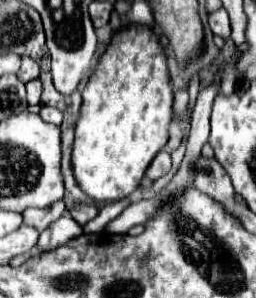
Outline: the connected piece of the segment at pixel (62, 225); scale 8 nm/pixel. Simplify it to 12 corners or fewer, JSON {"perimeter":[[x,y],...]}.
{"perimeter":[[70,213],[40,233],[38,247],[50,251],[82,233]]}

